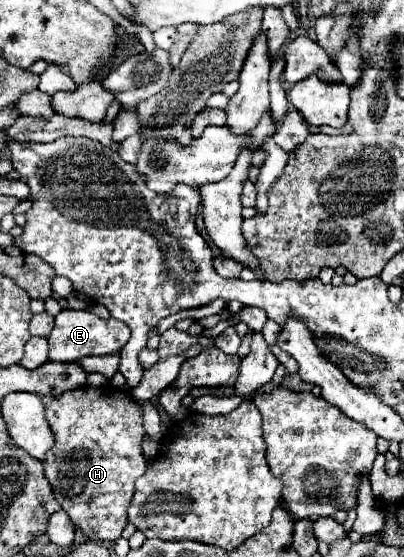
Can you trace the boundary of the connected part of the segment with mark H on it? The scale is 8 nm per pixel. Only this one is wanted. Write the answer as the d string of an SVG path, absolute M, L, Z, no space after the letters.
M85 386L85 388L79 388L79 390L71 390L71 392L65 392L61 394L57 400L53 400L47 408L45 408L45 418L49 422L49 428L55 436L55 446L47 452L47 458L43 460L43 472L53 488L53 494L55 494L55 500L61 504L61 508L67 512L67 516L71 518L71 522L75 526L81 526L81 532L85 536L89 536L91 540L117 540L121 538L121 532L123 528L127 526L127 508L131 504L131 498L133 498L133 492L135 492L135 480L147 470L147 460L141 452L141 442L143 442L143 436L145 436L145 430L143 430L143 414L139 410L139 404L121 388L113 388L113 386L103 386L101 390L99 388L91 388L91 386Z

